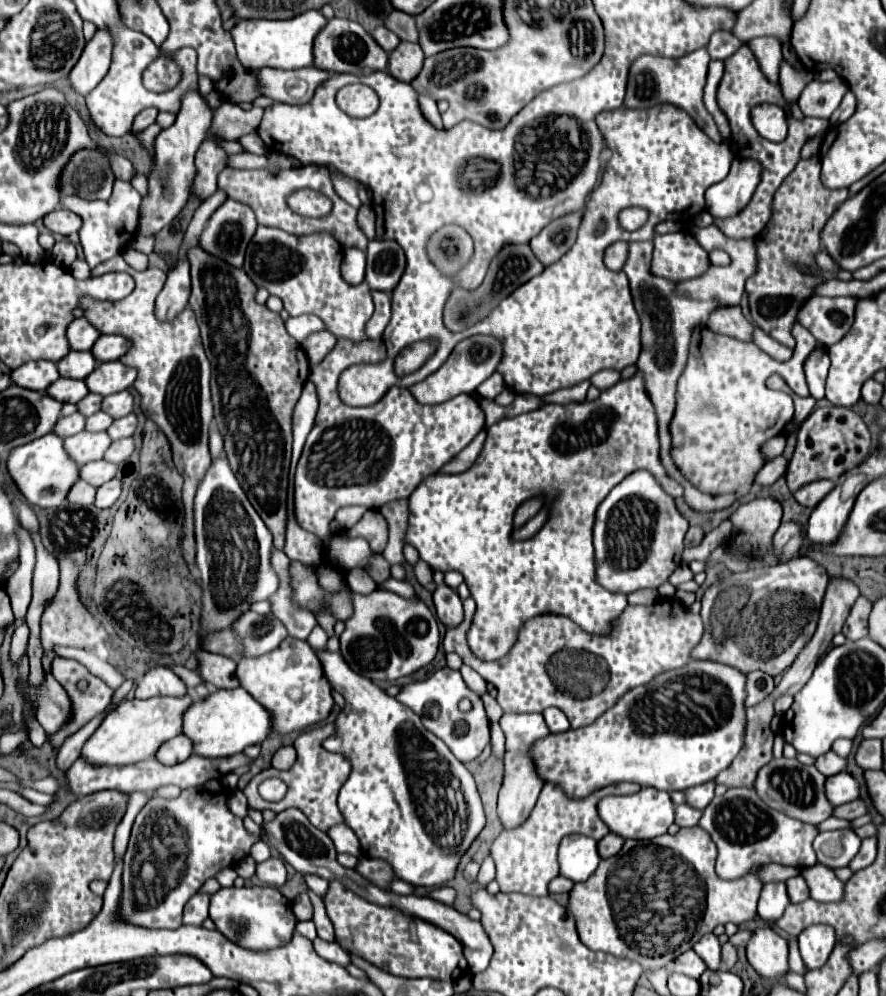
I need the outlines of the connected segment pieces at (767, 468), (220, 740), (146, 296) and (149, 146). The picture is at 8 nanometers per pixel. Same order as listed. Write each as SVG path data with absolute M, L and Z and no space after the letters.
M783 455L767 461L761 467L761 471L755 475L755 483L759 483L759 485L771 485L771 483L775 483L781 475L785 475L787 465L789 465L789 459L783 457Z
M237 687L231 691L217 689L207 699L195 701L191 705L191 711L187 711L187 715L183 719L183 733L189 735L189 739L195 743L195 753L203 755L203 757L229 757L229 755L241 753L249 745L261 745L263 741L267 741L271 731L273 731L271 711L267 711L261 703L257 703L243 687Z
M121 255L101 263L93 269L93 275L103 275L111 271L125 271L135 279L135 291L121 301L107 303L105 315L101 317L101 301L83 299L83 309L87 311L85 317L101 331L101 333L117 333L133 339L133 347L121 357L123 363L135 367L139 371L139 379L133 387L141 393L141 405L149 419L153 419L167 439L171 441L173 459L179 473L185 479L183 485L183 503L187 511L187 539L183 539L183 551L187 555L187 563L191 563L191 571L195 569L195 543L193 543L193 515L191 515L191 499L195 497L195 487L199 479L203 479L207 471L207 463L211 463L209 445L207 445L207 431L213 419L211 407L211 393L209 393L209 377L211 367L201 345L199 327L195 321L195 313L191 307L185 307L173 321L159 321L155 317L155 299L163 289L167 273L149 267L145 271L135 271L129 267Z
M153 123L153 125L149 125L147 129L143 129L143 131L135 133L135 137L139 139L139 143L149 151L151 159L153 159L153 143L155 143L155 137L159 135L159 131L161 131L161 127L159 127L157 123Z

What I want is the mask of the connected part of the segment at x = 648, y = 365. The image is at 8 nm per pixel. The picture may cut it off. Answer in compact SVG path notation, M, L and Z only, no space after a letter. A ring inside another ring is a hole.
M715 225L699 229L693 229L695 239L701 243L701 247L705 251L711 251L715 247L725 249L731 255L731 263L728 267L715 267L711 265L711 271L707 271L707 275L703 275L703 279L693 279L691 283L667 283L665 279L659 279L655 275L651 275L649 267L651 267L651 242L631 242L629 243L629 253L627 255L627 243L615 243L611 247L607 247L605 251L605 265L611 271L625 271L629 285L631 285L631 295L633 295L633 303L635 309L641 317L641 355L637 361L637 369L645 373L647 379L647 393L651 397L651 401L655 403L655 411L659 417L659 439L661 439L661 459L663 465L667 467L667 473L683 483L685 487L685 501L697 509L697 511L719 511L729 507L737 495L735 493L723 493L723 495L709 495L699 491L695 485L691 485L691 481L679 471L679 467L675 465L675 461L671 459L671 419L675 415L675 391L677 391L677 381L687 365L687 357L689 357L689 343L691 343L691 333L695 327L705 325L715 333L739 339L739 341L753 341L753 325L743 317L741 307L735 307L741 303L743 293L745 293L746 280L755 273L755 243L753 241L731 241L727 239ZM681 287L687 291L687 295L691 297L689 303L683 303L683 293Z

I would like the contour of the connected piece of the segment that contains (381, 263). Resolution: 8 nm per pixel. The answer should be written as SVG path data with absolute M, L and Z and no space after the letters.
M369 241L365 281L377 291L393 291L403 275L405 255L395 241Z

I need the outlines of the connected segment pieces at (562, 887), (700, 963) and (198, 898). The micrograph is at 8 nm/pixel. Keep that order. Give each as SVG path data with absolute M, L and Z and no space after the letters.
M555 877L551 883L549 883L549 893L569 893L573 889L573 881L567 879L567 877Z
M687 951L687 953L679 955L679 959L675 959L675 971L683 973L687 977L699 979L707 971L707 965L695 951Z
M193 895L183 911L183 925L203 925L203 921L209 917L207 915L209 907L209 895Z

